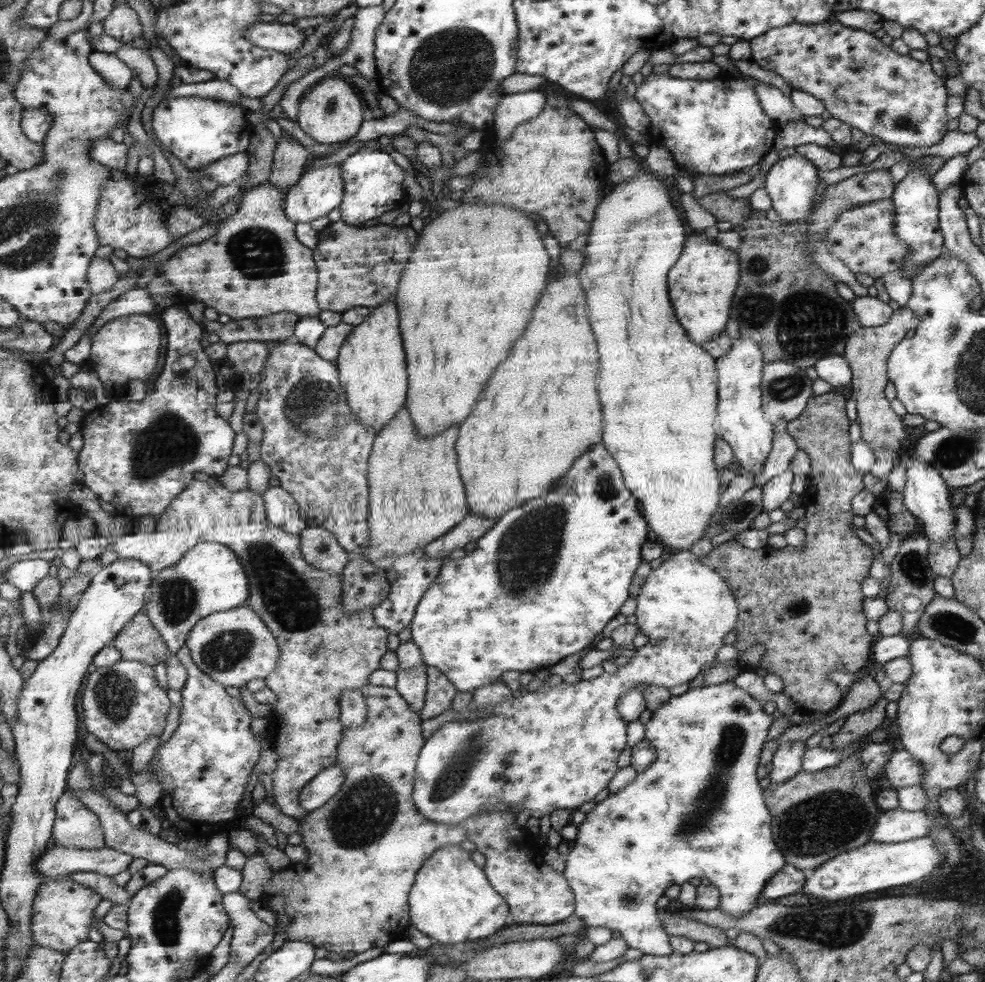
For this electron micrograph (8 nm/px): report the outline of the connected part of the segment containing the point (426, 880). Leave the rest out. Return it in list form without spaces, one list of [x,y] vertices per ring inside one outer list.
[[[449,844],[435,851],[422,864],[410,888],[410,926],[439,944],[451,945],[481,939],[505,927],[509,906],[494,887],[487,884],[483,871],[473,863],[470,852],[457,844]]]

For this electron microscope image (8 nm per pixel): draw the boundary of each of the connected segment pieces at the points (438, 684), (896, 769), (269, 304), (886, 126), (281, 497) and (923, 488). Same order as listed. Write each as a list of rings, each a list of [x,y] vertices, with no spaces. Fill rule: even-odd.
[[[426,666],[426,693],[424,707],[419,712],[419,718],[433,718],[450,708],[451,699],[458,693],[455,687],[435,667]]]
[[[893,750],[883,775],[883,784],[895,790],[921,786],[921,765],[905,750]]]
[[[269,181],[247,189],[236,213],[224,219],[212,237],[177,250],[160,265],[157,273],[163,272],[181,292],[182,299],[197,300],[230,319],[255,319],[283,312],[295,312],[301,318],[317,318],[322,309],[318,300],[319,271],[314,249],[297,240],[295,222],[287,216],[283,202],[282,190]]]
[[[828,20],[817,24],[791,23],[786,24],[785,27],[770,28],[769,31],[756,36],[754,39],[749,40],[748,43],[750,44],[750,60],[758,64],[759,68],[774,71],[777,76],[781,76],[791,89],[806,92],[817,98],[817,100],[821,100],[825,105],[825,110],[829,112],[831,117],[860,130],[863,134],[879,138],[879,140],[885,141],[887,144],[894,145],[895,148],[929,148],[935,146],[947,132],[947,120],[950,119],[950,116],[946,111],[946,102],[949,96],[946,91],[945,80],[933,73],[929,62],[919,62],[913,60],[913,58],[907,58],[907,55],[903,55],[903,58],[901,58],[901,54],[889,50],[889,46],[883,46],[877,38],[873,38],[871,34],[867,34],[865,31],[847,28],[846,25],[837,22],[829,23]]]
[[[269,487],[264,494],[268,519],[291,534],[301,534],[308,525],[302,518],[298,501],[291,492],[281,487]]]
[[[913,448],[907,451],[907,459],[903,460],[906,464],[906,483],[902,490],[902,503],[906,508],[919,519],[919,524],[923,525],[923,534],[926,539],[933,544],[948,542],[953,535],[953,512],[949,506],[949,488],[942,475],[930,464],[918,460],[913,455]]]

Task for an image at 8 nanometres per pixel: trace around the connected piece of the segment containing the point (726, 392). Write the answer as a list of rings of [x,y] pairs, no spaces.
[[[734,340],[733,347],[717,360],[718,406],[716,431],[732,450],[732,458],[738,462],[739,474],[755,477],[760,473],[771,448],[771,424],[763,418],[761,378],[762,350],[751,340]]]

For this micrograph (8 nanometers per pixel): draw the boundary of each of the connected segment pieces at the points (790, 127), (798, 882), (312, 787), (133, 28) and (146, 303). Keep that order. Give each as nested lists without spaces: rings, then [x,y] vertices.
[[[789,120],[787,124],[780,125],[778,134],[775,135],[774,150],[779,152],[785,147],[792,146],[799,148],[802,144],[821,145],[827,148],[829,143],[833,143],[830,134],[823,129],[811,127],[803,120]]]
[[[785,864],[781,870],[770,876],[769,882],[761,890],[762,897],[769,900],[798,892],[805,884],[805,874],[806,872],[795,868],[794,865]]]
[[[340,765],[330,766],[329,769],[321,772],[316,779],[311,780],[306,788],[303,788],[301,807],[309,813],[323,808],[343,788],[345,780]]]
[[[126,2],[114,7],[104,20],[103,29],[105,34],[130,44],[143,36],[143,24],[138,12]]]
[[[134,288],[109,303],[96,321],[85,332],[92,337],[99,332],[105,324],[109,324],[117,318],[132,315],[150,315],[155,312],[155,302],[146,288]]]

